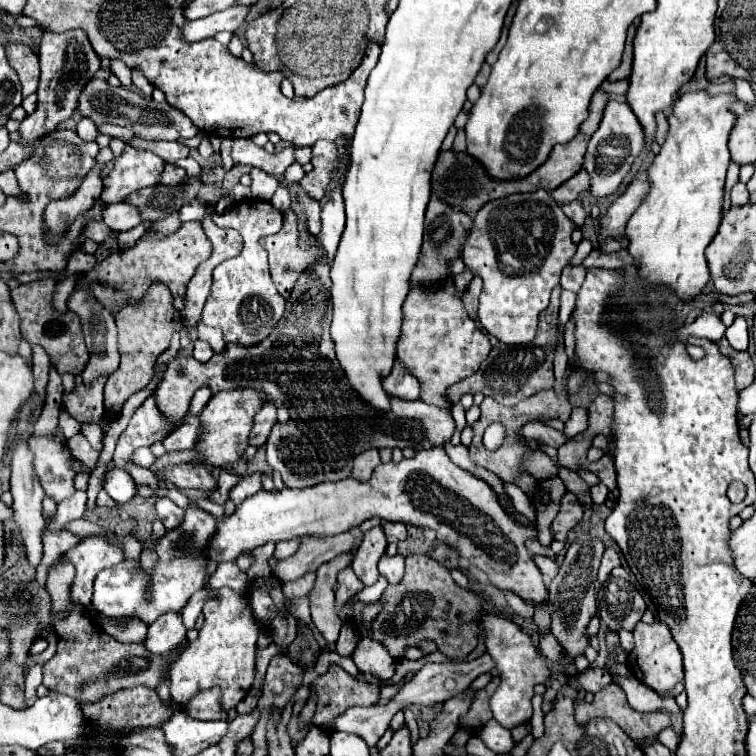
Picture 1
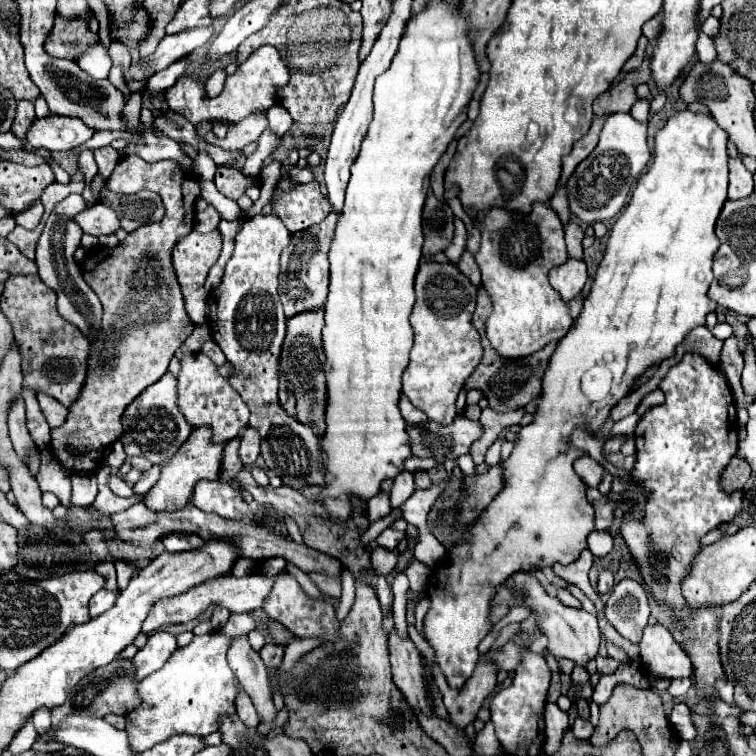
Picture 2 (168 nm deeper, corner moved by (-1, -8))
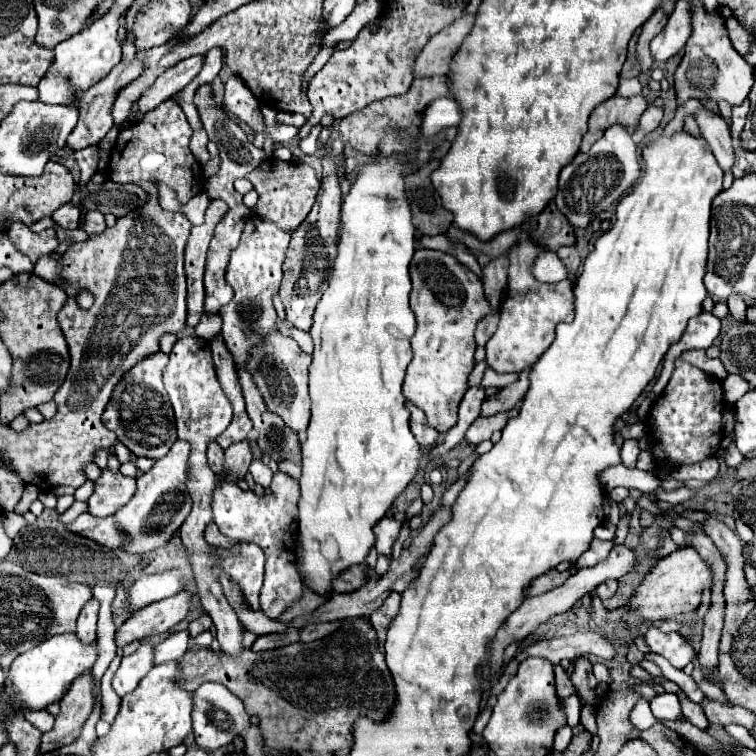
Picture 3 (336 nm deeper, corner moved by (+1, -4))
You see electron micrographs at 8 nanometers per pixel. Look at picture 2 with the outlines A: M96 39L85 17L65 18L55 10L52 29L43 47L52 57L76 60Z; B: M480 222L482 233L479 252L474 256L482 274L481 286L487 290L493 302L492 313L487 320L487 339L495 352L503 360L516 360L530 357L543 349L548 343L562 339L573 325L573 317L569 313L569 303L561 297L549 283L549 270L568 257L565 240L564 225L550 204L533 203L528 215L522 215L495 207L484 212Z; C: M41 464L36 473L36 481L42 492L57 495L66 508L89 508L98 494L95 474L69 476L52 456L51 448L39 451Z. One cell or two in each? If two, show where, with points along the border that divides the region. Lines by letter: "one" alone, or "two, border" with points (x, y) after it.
A: one
B: one
C: two, border (72, 476), (69, 498), (70, 507)

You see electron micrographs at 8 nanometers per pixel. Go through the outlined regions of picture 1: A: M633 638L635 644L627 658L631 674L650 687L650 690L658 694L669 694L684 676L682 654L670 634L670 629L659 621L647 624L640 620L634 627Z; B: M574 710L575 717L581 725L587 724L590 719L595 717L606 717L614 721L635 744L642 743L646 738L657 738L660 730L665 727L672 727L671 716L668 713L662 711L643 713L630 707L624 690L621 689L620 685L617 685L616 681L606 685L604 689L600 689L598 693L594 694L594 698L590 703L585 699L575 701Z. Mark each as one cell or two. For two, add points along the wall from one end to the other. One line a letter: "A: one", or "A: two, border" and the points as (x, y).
A: one
B: one

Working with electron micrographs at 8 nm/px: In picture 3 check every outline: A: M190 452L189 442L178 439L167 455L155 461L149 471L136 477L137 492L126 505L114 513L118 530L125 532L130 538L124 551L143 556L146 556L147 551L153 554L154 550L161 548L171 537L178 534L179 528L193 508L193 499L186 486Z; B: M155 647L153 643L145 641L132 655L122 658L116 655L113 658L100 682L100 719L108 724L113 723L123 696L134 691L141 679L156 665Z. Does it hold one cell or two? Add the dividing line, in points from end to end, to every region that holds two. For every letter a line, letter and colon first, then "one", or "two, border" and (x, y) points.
A: one
B: two, border (122, 658), (111, 680), (112, 689), (121, 698)

